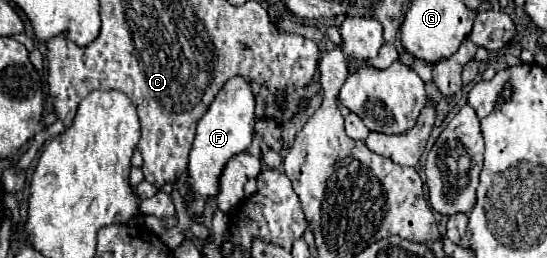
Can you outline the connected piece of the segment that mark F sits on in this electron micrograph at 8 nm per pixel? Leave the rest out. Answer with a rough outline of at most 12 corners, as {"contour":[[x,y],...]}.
{"contour":[[232,77],[198,121],[188,209],[204,211],[224,165],[254,135],[254,95]]}

